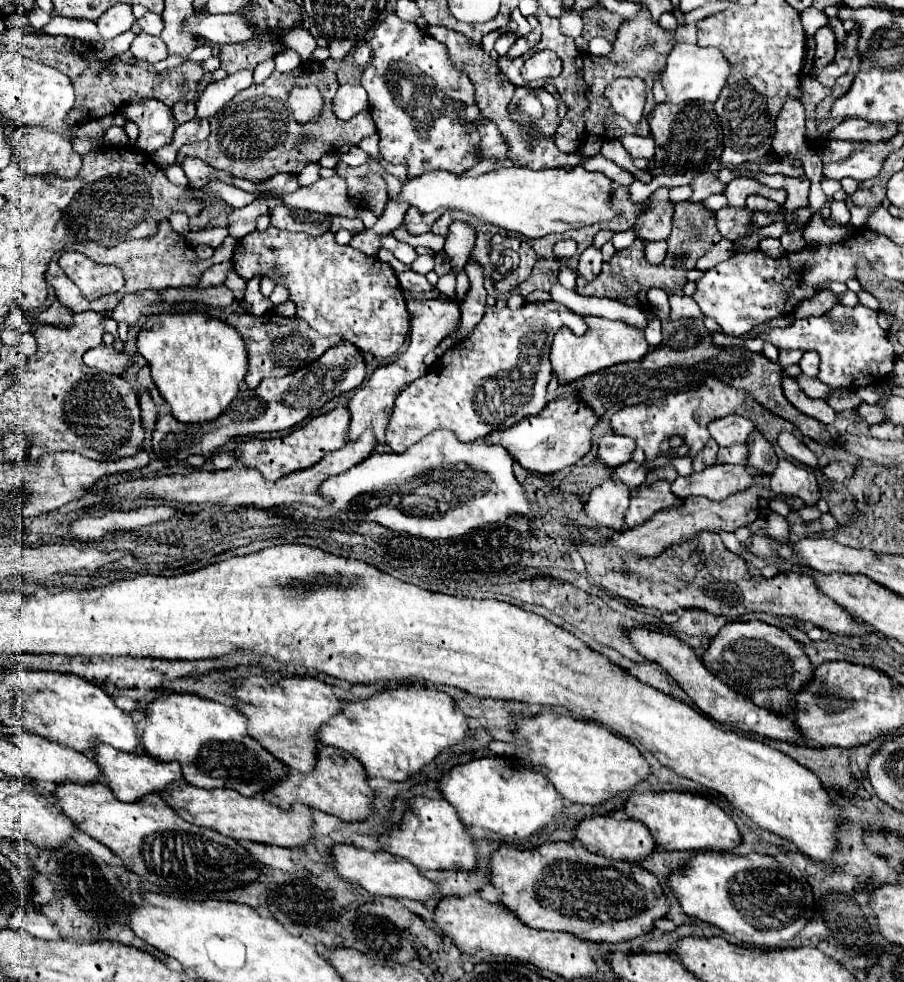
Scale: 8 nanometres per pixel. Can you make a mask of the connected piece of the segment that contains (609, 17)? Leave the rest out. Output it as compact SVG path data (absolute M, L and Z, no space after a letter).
M595 5L589 11L581 13L583 17L583 39L591 41L593 37L605 37L609 43L615 41L615 33L619 29L619 25L623 23L621 15L613 15L611 11Z

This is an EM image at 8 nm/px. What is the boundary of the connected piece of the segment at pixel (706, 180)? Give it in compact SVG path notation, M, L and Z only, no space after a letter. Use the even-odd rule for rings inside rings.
M701 173L699 177L693 179L691 187L693 187L693 197L691 197L691 201L705 201L709 195L723 193L727 185L721 183L721 181L717 179L717 175L713 175L713 173Z

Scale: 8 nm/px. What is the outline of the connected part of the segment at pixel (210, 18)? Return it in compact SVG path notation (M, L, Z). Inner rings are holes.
M229 13L229 15L205 15L197 17L191 15L187 19L193 35L203 35L211 43L227 45L227 43L245 43L255 35L255 27L247 21L243 13Z

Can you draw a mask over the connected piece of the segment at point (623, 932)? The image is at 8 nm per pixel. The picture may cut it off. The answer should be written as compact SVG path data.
M579 841L543 843L531 851L499 847L489 857L487 875L491 885L501 889L503 893L501 905L505 905L507 911L511 911L527 927L543 931L563 931L587 941L619 943L623 939L633 939L641 933L647 933L653 927L653 921L665 917L669 909L669 901L665 899L665 895L661 895L661 887L653 873L631 861L613 861L587 853L587 849L583 849Z

